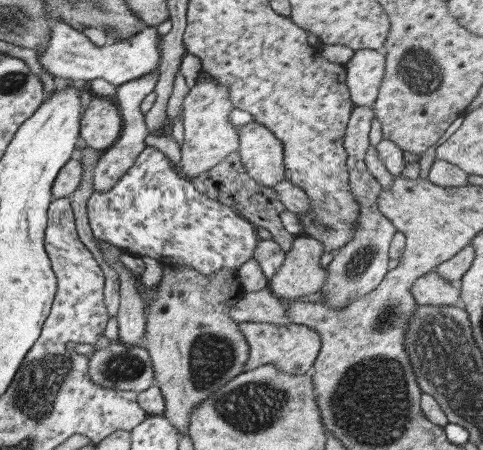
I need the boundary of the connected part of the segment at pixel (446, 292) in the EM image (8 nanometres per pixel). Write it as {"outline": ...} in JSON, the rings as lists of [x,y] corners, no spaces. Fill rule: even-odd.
{"outline":[[[435,270],[416,279],[412,283],[411,293],[418,304],[431,304],[435,307],[461,304],[461,290],[457,283],[444,280]]]}

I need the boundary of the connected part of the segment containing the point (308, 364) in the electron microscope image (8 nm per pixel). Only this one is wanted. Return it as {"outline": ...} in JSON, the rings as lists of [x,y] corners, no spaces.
{"outline":[[[240,322],[239,329],[249,344],[249,357],[245,362],[244,371],[273,364],[278,370],[286,374],[309,373],[321,350],[320,335],[306,325],[299,325],[294,322],[282,326],[258,322]]]}

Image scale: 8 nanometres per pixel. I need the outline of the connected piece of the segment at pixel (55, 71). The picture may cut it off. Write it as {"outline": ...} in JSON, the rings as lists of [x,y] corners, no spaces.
{"outline":[[[58,19],[51,25],[49,43],[44,49],[34,51],[39,64],[53,74],[57,81],[88,83],[94,78],[104,78],[117,87],[139,76],[158,72],[161,56],[157,50],[160,37],[157,26],[147,25],[133,37],[110,42],[99,48],[82,31],[72,28],[65,20]]]}

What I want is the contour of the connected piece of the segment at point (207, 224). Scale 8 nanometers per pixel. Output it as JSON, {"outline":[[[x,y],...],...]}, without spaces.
{"outline":[[[151,146],[138,155],[134,164],[110,191],[92,193],[87,202],[87,215],[93,236],[115,244],[122,252],[141,258],[149,256],[164,266],[172,264],[190,267],[203,275],[238,270],[251,259],[260,240],[253,224],[242,218],[230,203],[222,204],[204,197],[190,179],[181,176],[162,151]]]}

